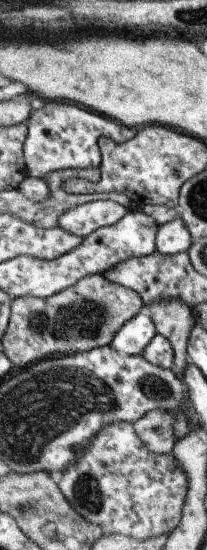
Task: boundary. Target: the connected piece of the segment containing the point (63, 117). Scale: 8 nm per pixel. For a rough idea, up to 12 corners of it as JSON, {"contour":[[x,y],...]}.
{"contour":[[77,103],[28,118],[28,176],[102,165],[102,140],[128,127]]}

